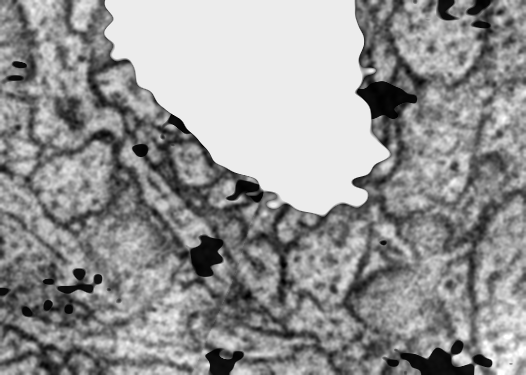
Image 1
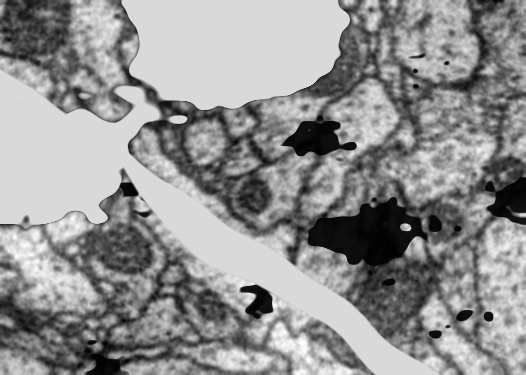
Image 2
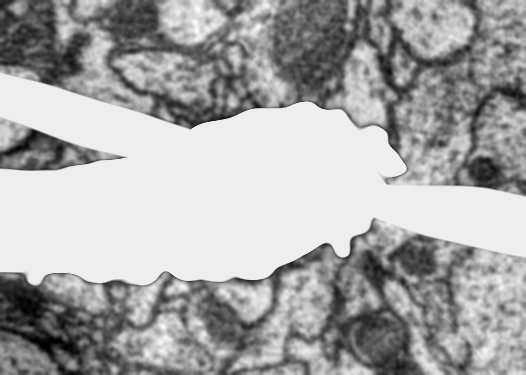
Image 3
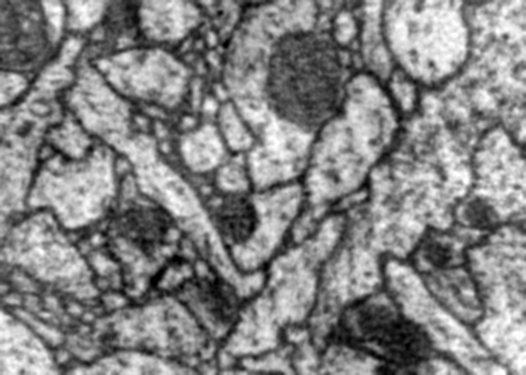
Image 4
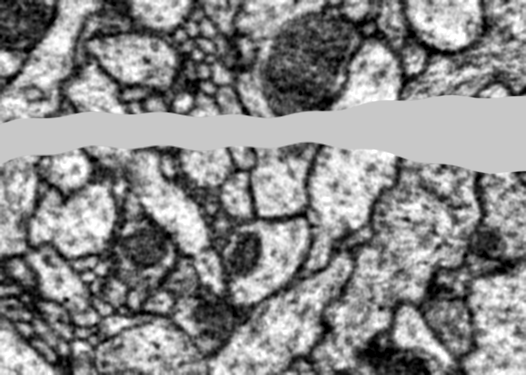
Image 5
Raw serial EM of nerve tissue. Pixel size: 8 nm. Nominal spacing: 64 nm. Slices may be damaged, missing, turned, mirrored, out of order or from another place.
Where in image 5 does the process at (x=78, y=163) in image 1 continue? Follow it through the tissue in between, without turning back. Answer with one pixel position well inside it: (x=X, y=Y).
(x=81, y=227)

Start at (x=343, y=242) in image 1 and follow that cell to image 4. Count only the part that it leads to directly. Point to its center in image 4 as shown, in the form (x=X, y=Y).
(x=292, y=281)

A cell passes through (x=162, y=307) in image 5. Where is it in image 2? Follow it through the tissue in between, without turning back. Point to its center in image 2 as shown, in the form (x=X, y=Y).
(x=173, y=275)

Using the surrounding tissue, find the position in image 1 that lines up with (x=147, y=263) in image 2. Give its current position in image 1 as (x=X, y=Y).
(x=161, y=256)

